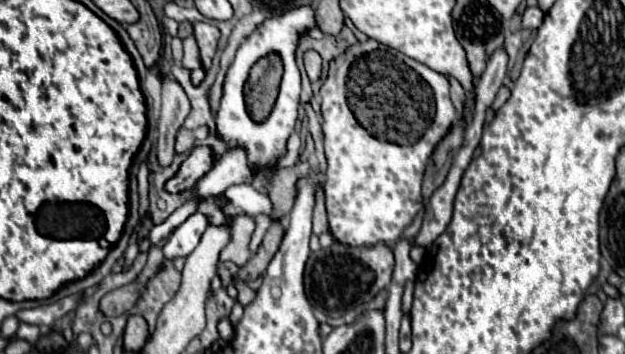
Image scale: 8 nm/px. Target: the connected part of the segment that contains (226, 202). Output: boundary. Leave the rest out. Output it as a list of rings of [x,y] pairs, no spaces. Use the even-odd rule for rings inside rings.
[[[240,183],[240,185],[228,187],[220,197],[214,199],[214,203],[218,203],[226,215],[254,217],[258,213],[266,213],[270,217],[272,213],[272,203],[268,195],[258,193],[252,187],[252,183]]]

